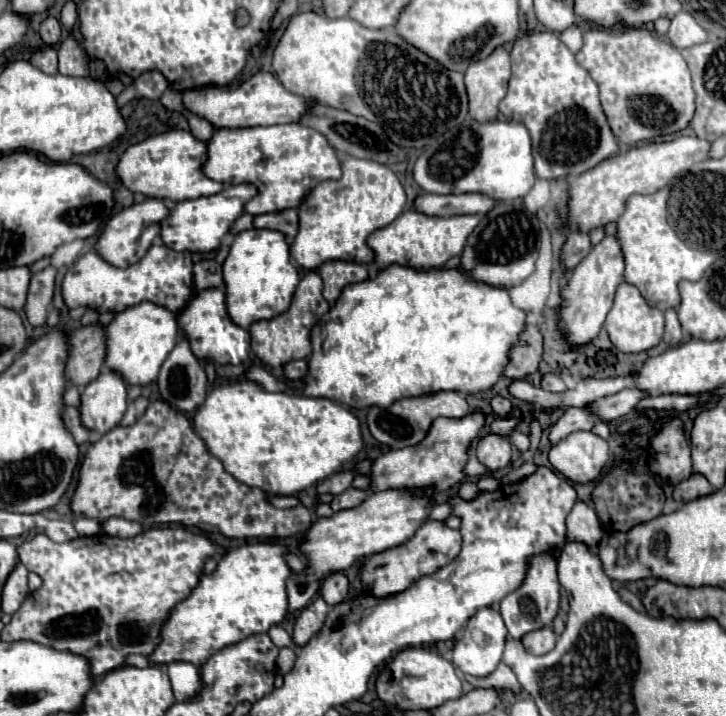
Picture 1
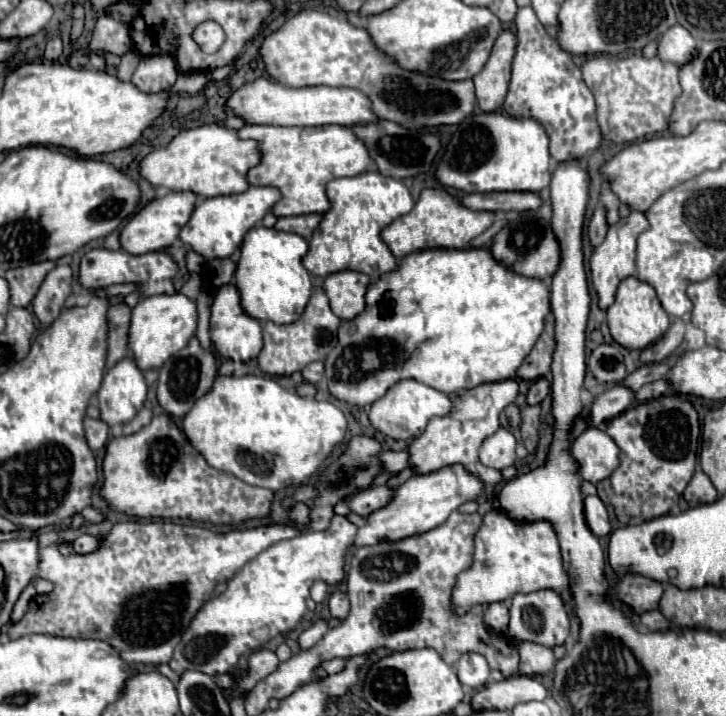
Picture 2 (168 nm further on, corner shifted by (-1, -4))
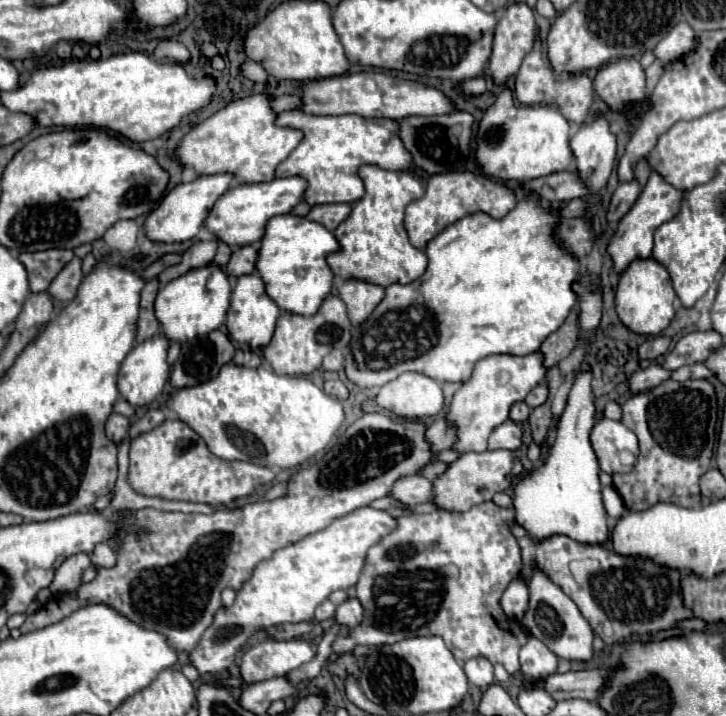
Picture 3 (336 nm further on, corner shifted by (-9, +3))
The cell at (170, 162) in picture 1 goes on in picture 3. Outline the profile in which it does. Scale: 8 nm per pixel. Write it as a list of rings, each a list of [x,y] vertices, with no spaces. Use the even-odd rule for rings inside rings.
[[[257,93],[245,99],[237,99],[193,127],[181,141],[177,157],[183,167],[193,167],[199,175],[233,173],[237,183],[261,183],[273,181],[277,165],[299,145],[303,131],[291,127],[279,127],[275,123],[273,99],[265,93]]]

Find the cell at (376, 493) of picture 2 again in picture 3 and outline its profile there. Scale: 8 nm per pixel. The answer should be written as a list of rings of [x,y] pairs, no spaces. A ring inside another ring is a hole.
[[[415,475],[415,477],[403,477],[395,483],[391,497],[407,503],[407,505],[419,505],[429,499],[433,499],[433,481]]]

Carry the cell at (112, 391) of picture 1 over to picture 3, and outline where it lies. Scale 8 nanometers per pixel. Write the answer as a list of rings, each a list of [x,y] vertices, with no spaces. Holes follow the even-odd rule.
[[[155,335],[153,339],[145,339],[143,343],[137,343],[133,351],[125,357],[119,369],[119,393],[125,397],[131,405],[147,405],[151,403],[165,387],[169,379],[169,363],[167,363],[167,349],[169,339],[165,335]]]

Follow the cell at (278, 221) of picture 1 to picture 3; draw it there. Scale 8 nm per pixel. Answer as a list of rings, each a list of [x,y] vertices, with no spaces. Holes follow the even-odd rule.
[[[331,203],[331,205],[315,205],[307,219],[325,225],[329,231],[335,231],[339,223],[343,223],[351,213],[349,203]]]

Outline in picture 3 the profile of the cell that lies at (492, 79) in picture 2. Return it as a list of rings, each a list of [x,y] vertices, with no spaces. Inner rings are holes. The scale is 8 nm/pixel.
[[[511,3],[495,27],[491,53],[491,77],[495,83],[507,83],[523,57],[535,45],[535,11],[527,3]]]

